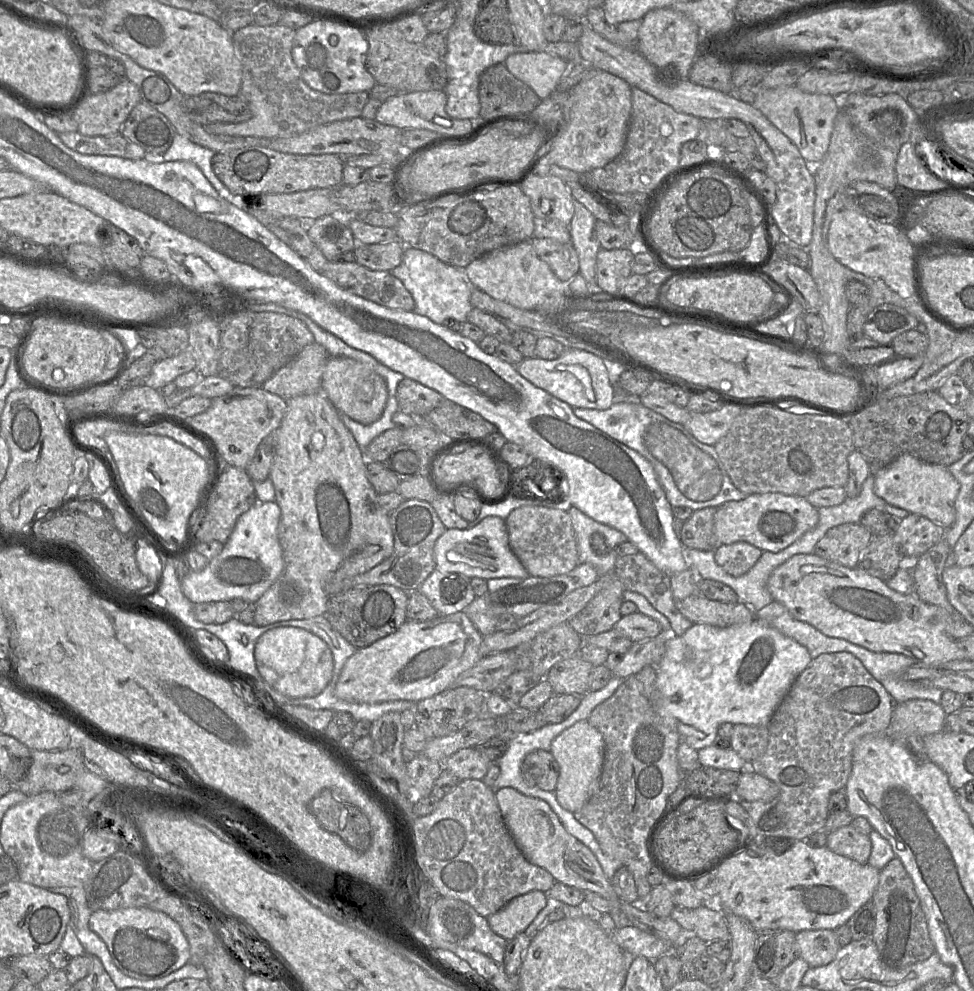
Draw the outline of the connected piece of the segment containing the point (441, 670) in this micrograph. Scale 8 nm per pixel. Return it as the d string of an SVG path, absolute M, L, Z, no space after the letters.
M464 611L451 615L437 615L428 621L407 620L396 632L357 649L346 661L335 687L338 698L349 702L369 704L393 700L416 703L430 698L448 688L464 672L481 658L480 647L484 636L477 630Z

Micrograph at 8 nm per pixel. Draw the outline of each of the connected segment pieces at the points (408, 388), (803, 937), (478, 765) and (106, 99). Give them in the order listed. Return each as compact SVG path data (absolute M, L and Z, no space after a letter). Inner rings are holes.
M404 377L397 387L399 411L409 416L426 417L426 415L446 400L437 391Z
M803 930L796 933L797 955L805 960L809 967L825 966L832 962L839 950L839 944L836 940L833 930Z
M475 747L463 748L443 762L443 767L452 772L459 780L482 780L490 762Z
M127 78L108 91L91 93L73 114L78 132L85 136L120 133L130 112L140 101L137 86Z

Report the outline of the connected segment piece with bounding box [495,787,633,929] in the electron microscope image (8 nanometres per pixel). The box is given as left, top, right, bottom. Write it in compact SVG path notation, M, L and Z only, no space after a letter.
M511 787L497 790L495 798L509 834L530 863L548 871L557 882L582 891L591 891L605 898L609 902L609 914L616 929L633 925L620 911L620 903L624 902L617 896L595 855L565 829L547 802L526 796Z

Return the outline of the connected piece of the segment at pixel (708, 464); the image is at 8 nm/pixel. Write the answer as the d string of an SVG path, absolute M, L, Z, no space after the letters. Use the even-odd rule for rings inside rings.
M616 400L606 410L571 407L574 414L617 441L638 452L650 462L669 504L693 511L715 507L746 497L738 490L713 446L698 441L683 425L643 406L638 400Z

